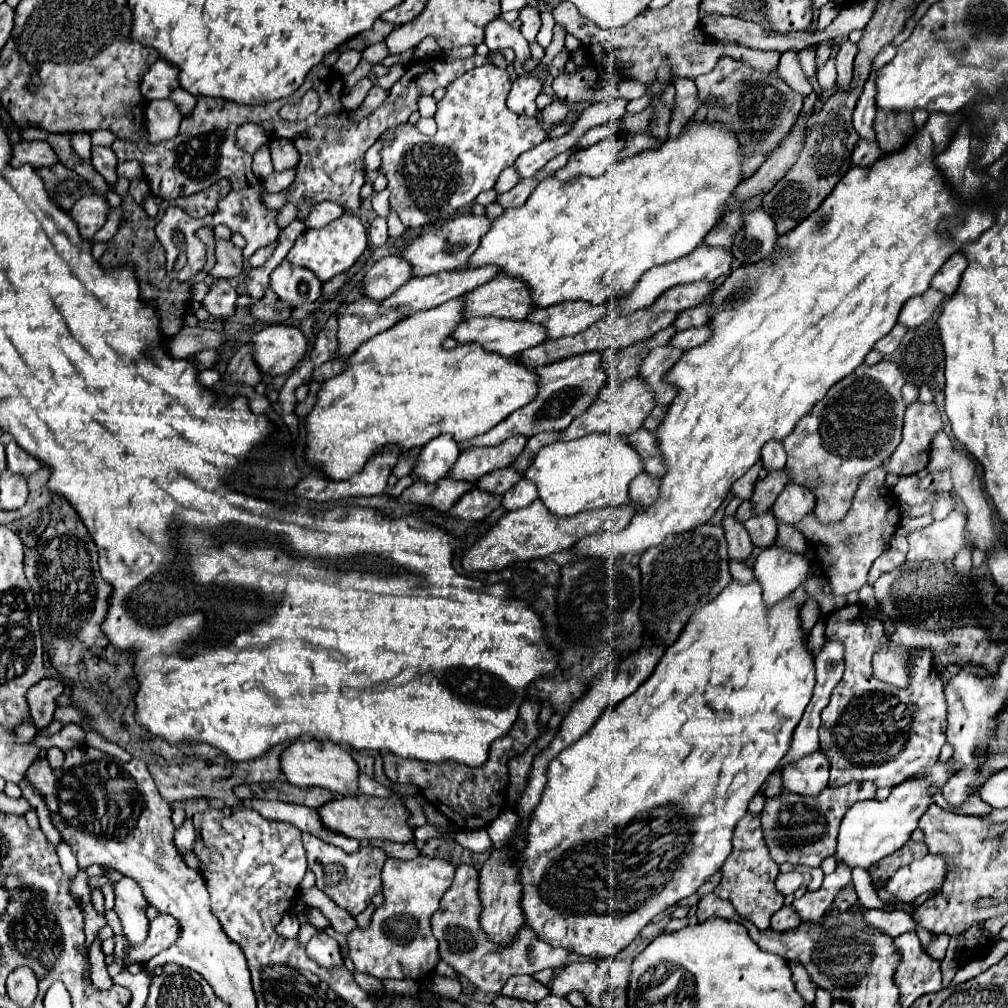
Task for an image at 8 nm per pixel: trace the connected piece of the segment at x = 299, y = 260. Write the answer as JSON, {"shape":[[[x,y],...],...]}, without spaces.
{"shape":[[[345,211],[339,219],[331,221],[321,229],[305,229],[297,237],[293,249],[289,251],[289,261],[311,269],[319,281],[329,281],[337,273],[349,269],[365,249],[367,249],[367,229],[363,227],[357,215],[353,215],[351,211]]]}

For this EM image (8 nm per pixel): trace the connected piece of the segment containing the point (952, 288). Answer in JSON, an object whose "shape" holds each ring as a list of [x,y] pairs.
{"shape":[[[963,253],[951,255],[951,257],[945,261],[945,265],[937,271],[937,275],[933,277],[931,287],[943,291],[947,297],[953,295],[953,293],[957,291],[957,287],[959,287],[959,281],[961,281],[961,275],[963,275],[965,269],[967,269],[967,259],[965,259],[965,255],[963,255]]]}

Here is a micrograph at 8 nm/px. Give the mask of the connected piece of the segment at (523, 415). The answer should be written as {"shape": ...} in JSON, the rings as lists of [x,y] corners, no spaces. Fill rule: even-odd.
{"shape":[[[591,351],[591,353],[561,359],[551,365],[537,367],[537,375],[541,377],[537,397],[529,405],[511,413],[507,419],[503,419],[499,425],[495,425],[485,435],[479,435],[479,437],[473,437],[471,441],[461,443],[461,447],[463,449],[471,447],[471,445],[489,447],[489,445],[497,445],[517,433],[533,437],[541,431],[561,431],[561,429],[569,427],[569,423],[575,417],[583,415],[595,403],[595,399],[599,397],[603,387],[609,385],[609,379],[607,379],[607,373],[603,367],[603,357],[605,357],[605,351]]]}

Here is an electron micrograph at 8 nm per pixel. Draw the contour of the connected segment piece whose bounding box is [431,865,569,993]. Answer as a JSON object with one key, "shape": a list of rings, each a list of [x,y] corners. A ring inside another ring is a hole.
{"shape":[[[459,865],[453,885],[445,891],[439,909],[431,917],[433,935],[439,941],[439,955],[457,973],[467,977],[485,993],[499,993],[513,975],[533,975],[541,969],[557,969],[569,957],[563,947],[551,947],[541,941],[529,925],[521,925],[517,937],[509,945],[499,945],[481,929],[481,899],[479,899],[479,871],[473,865]]]}

